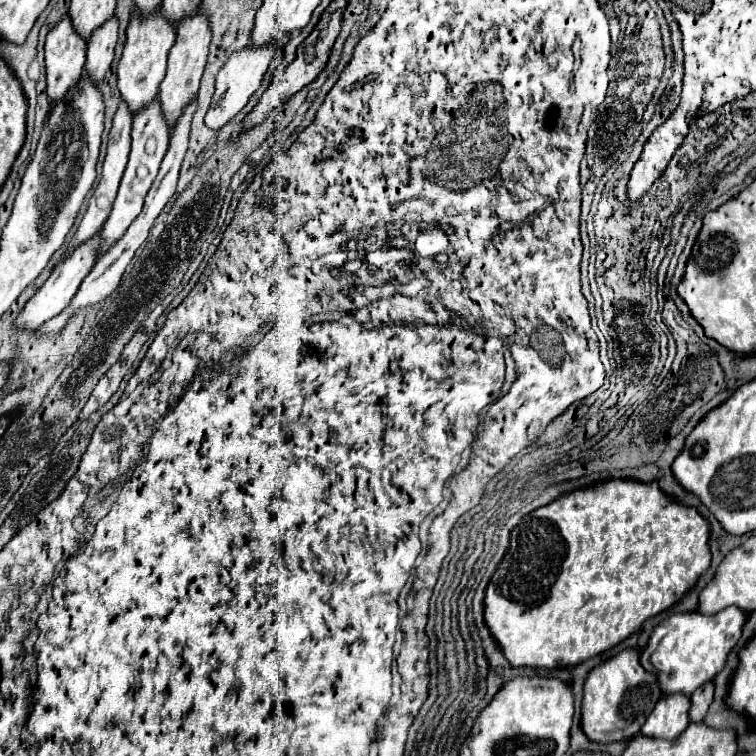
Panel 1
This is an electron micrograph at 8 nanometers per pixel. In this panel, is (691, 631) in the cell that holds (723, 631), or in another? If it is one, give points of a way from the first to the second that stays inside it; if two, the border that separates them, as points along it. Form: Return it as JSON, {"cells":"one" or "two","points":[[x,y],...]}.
{"cells":"one","points":[[707,632]]}

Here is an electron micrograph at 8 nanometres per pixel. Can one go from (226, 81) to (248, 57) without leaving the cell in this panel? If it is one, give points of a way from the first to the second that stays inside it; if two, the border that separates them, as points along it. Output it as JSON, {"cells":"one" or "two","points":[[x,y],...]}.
{"cells":"one","points":[[237,69]]}

